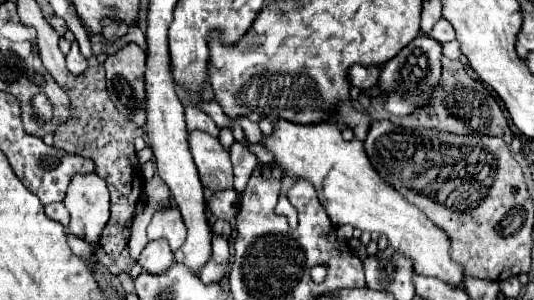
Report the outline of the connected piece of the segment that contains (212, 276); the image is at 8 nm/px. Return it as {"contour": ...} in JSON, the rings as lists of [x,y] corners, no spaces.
{"contour":[[[213,233],[213,245],[211,245],[213,253],[209,257],[209,261],[205,263],[205,267],[201,267],[199,279],[203,283],[219,283],[229,267],[229,241],[221,235]]]}

